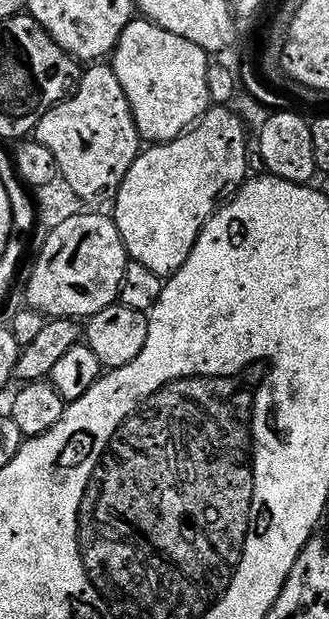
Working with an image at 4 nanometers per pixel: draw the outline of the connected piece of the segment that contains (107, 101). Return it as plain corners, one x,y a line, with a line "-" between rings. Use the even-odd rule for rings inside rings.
104,63
93,64
89,69
92,70
81,79
76,94
73,97
71,94
67,100
57,105
41,119
34,130
35,140
45,145
55,159
59,176
63,177
66,183
70,183
70,187
74,187
74,191
84,203
102,196
103,193
115,194
125,184
138,156
136,118
132,115
132,104
124,94
118,75

